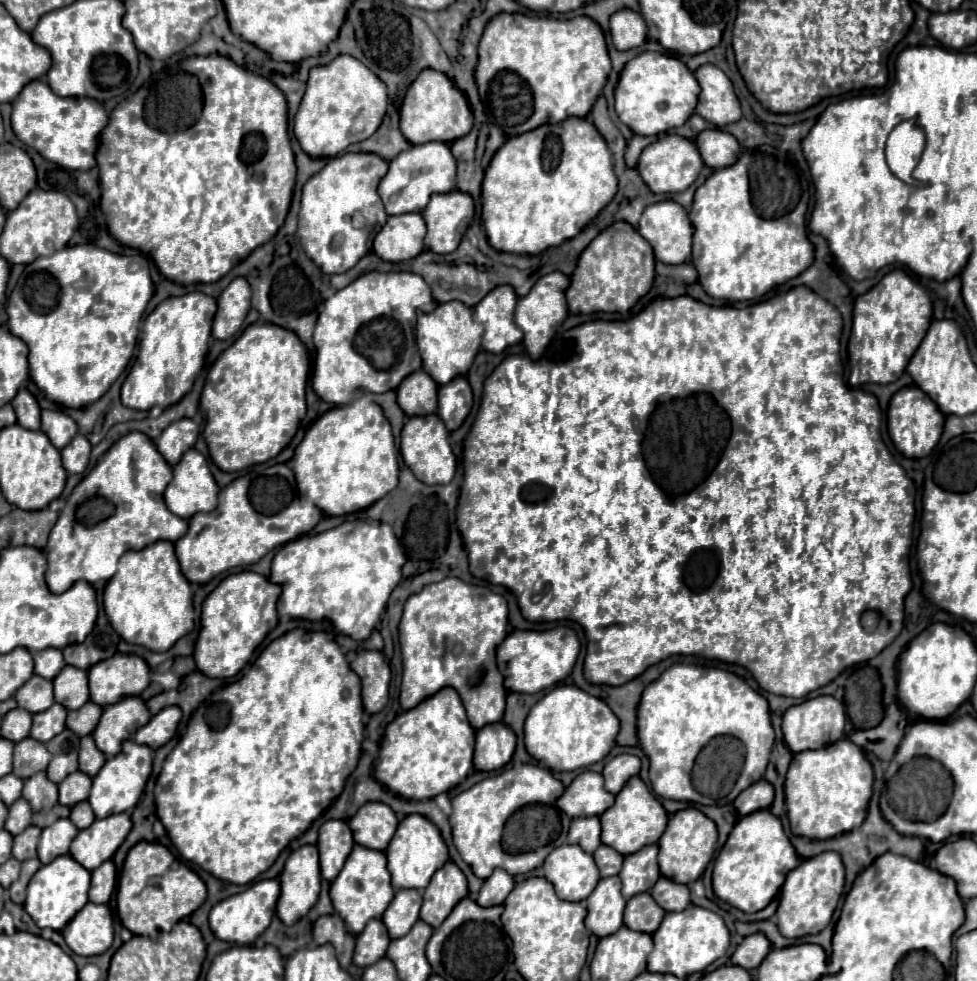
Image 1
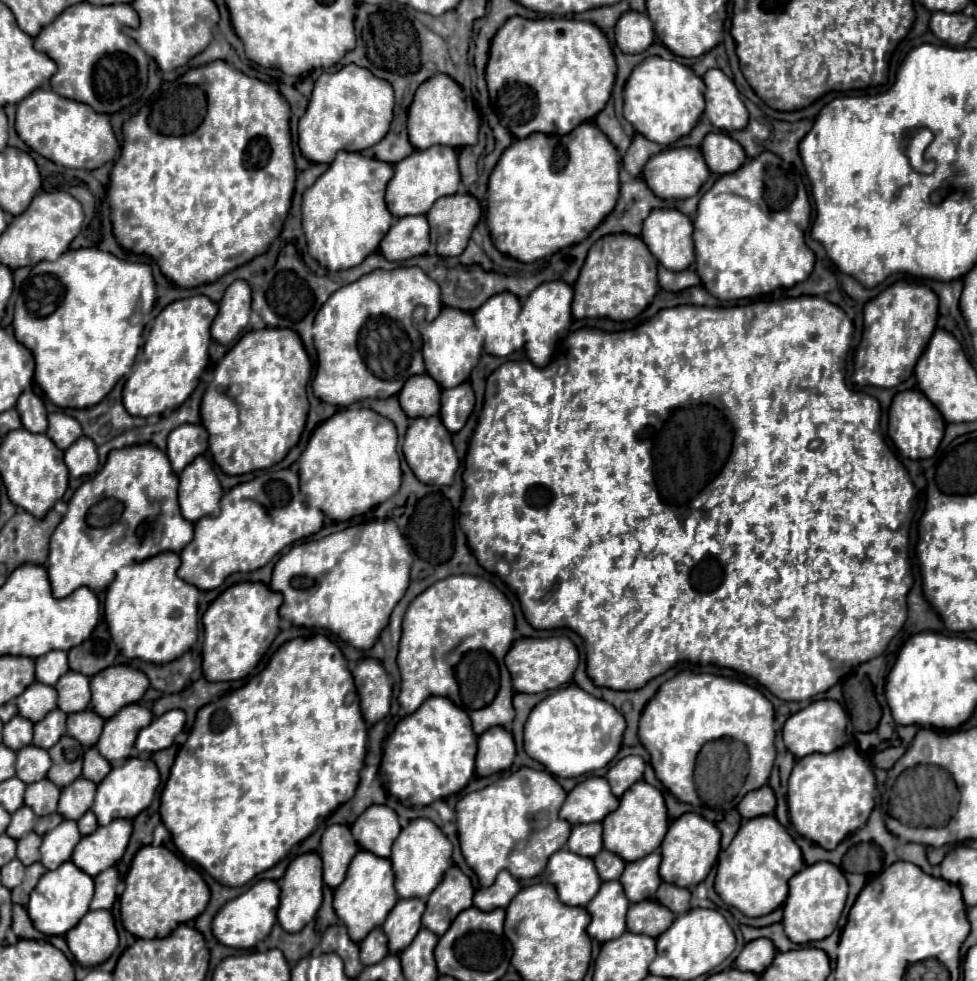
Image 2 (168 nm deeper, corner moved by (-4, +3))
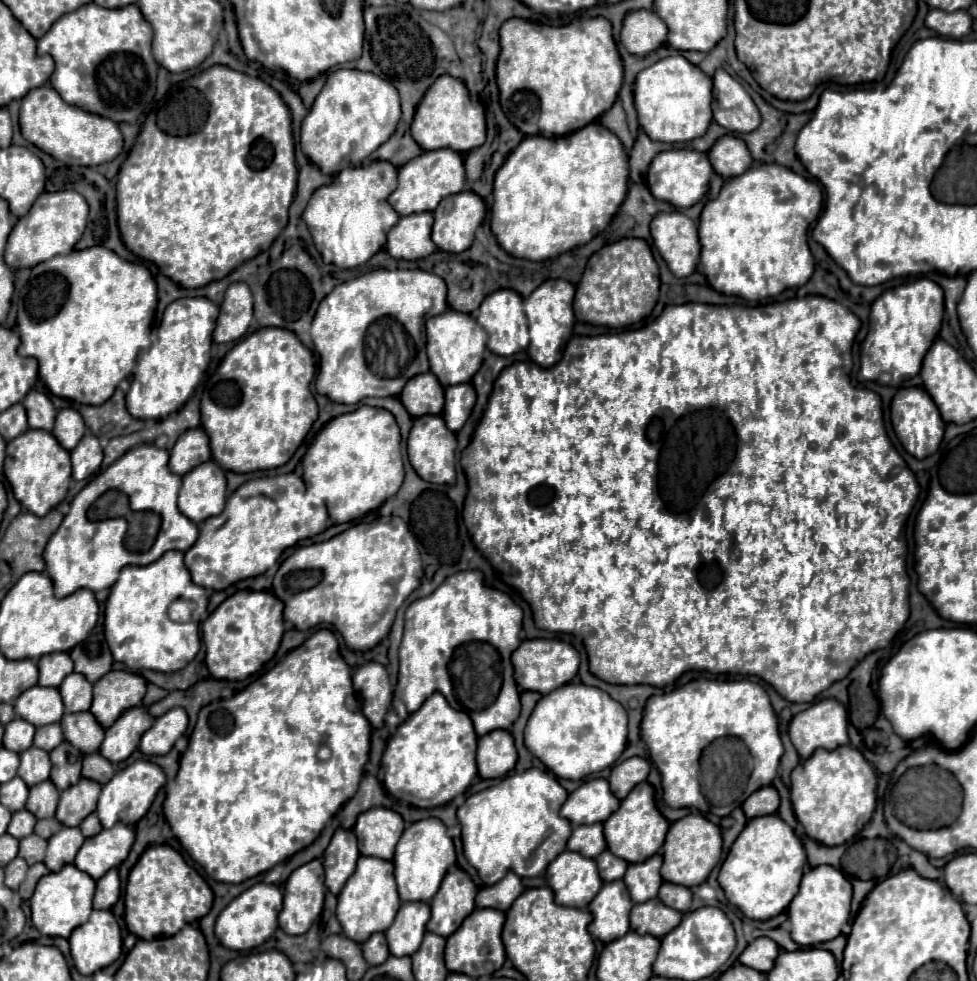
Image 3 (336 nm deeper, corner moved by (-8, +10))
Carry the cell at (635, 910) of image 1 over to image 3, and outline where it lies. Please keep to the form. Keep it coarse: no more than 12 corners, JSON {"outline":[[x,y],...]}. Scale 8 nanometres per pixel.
{"outline":[[654,898],[634,904],[630,928],[638,934],[666,936],[682,912]]}

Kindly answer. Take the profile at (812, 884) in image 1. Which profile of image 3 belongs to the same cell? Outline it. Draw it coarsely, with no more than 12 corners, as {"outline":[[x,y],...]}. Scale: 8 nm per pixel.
{"outline":[[828,864],[806,870],[788,906],[792,940],[836,938],[852,884]]}

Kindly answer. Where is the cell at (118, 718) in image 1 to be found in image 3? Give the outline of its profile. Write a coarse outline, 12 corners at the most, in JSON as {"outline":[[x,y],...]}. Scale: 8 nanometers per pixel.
{"outline":[[144,706],[126,710],[110,728],[100,754],[126,760],[154,718]]}

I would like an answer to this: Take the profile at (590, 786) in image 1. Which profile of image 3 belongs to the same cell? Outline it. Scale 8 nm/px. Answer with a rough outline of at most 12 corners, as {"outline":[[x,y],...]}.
{"outline":[[608,780],[576,788],[560,816],[574,826],[604,822],[620,800]]}

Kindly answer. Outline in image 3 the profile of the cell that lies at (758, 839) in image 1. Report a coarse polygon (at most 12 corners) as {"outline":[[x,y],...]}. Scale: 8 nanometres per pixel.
{"outline":[[778,814],[748,820],[720,868],[728,902],[768,920],[806,852]]}

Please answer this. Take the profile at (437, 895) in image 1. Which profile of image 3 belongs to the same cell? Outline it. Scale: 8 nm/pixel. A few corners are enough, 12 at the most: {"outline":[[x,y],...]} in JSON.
{"outline":[[452,868],[430,900],[428,932],[450,936],[474,910],[476,884]]}

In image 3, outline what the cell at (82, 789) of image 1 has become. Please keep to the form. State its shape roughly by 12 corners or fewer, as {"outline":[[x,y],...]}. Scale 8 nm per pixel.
{"outline":[[82,778],[60,794],[56,818],[78,826],[96,810],[100,784]]}

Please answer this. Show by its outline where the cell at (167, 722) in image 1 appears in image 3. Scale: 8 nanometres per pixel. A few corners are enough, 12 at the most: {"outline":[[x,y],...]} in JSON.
{"outline":[[172,708],[142,734],[144,754],[168,754],[186,732],[184,708]]}

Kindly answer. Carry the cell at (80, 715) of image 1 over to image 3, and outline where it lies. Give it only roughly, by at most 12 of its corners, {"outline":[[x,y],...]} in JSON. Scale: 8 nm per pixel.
{"outline":[[92,712],[64,714],[64,738],[84,754],[98,752],[104,728]]}

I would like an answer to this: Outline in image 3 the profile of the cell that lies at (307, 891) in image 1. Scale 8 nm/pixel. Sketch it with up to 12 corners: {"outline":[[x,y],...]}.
{"outline":[[318,858],[284,884],[278,922],[304,934],[322,912],[324,868]]}

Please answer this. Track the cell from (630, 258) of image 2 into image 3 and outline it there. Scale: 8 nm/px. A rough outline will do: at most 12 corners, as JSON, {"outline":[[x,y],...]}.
{"outline":[[642,238],[594,252],[576,288],[580,322],[648,316],[660,272]]}

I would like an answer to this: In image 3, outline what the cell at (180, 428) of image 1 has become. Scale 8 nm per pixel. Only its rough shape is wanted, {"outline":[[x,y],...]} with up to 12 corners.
{"outline":[[202,428],[186,430],[170,450],[170,470],[184,476],[210,460]]}

